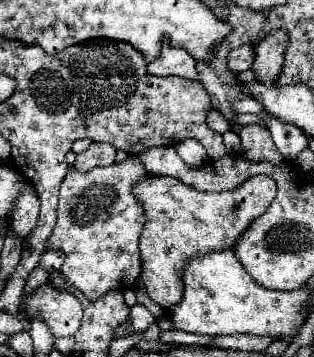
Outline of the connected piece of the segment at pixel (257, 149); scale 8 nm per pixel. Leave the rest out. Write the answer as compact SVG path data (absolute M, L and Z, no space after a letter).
M258 123L234 129L242 139L242 151L250 161L268 161L272 165L280 165L286 159L276 151L276 145L270 137L270 131Z

